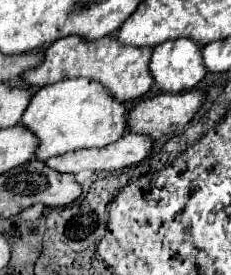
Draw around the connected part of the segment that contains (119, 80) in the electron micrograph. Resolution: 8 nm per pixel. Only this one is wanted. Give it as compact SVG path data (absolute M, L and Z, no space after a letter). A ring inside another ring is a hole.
M115 36L103 38L99 42L83 42L83 38L59 38L59 42L53 42L53 46L45 50L43 64L27 70L21 78L29 86L39 88L65 78L85 76L101 82L119 102L129 102L141 98L153 86L149 70L151 54L153 50L139 50L137 46L119 46L119 42L115 42Z

